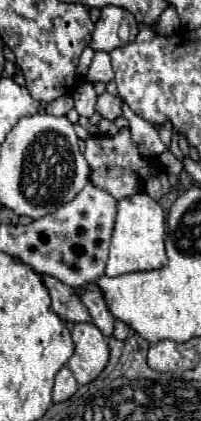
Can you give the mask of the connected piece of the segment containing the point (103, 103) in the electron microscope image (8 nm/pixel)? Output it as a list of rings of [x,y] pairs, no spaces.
[[[110,93],[100,95],[96,103],[96,113],[100,113],[104,119],[110,119],[110,121],[122,117],[122,99]]]

